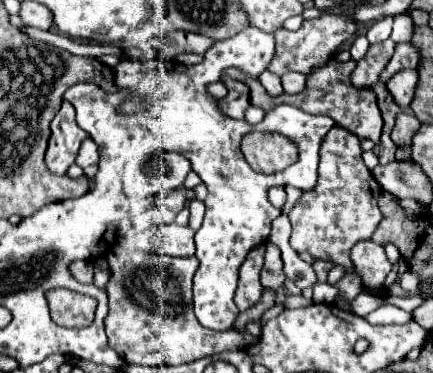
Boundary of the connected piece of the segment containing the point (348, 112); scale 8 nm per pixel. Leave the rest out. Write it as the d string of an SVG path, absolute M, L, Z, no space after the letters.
M332 58L326 66L312 70L312 74L306 80L306 88L300 94L294 94L294 96L290 96L290 94L270 96L256 78L248 78L242 72L234 70L234 68L226 70L224 74L232 76L232 78L238 78L238 80L248 84L248 88L250 88L250 104L254 104L254 106L270 110L276 104L292 104L292 106L296 106L296 108L300 108L304 112L310 112L310 114L326 114L338 126L348 128L348 132L356 134L358 138L370 138L372 142L378 144L380 132L382 132L382 116L380 116L380 110L378 110L378 104L376 104L376 94L374 94L372 88L356 88L354 84L350 84L350 74L352 74L354 66L356 64L352 60L342 64L342 62Z

